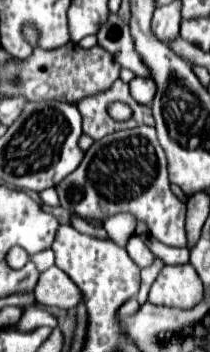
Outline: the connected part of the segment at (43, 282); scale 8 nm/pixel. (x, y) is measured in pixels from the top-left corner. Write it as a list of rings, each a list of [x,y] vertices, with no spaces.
[[[51,266],[39,276],[39,282],[35,286],[35,300],[49,308],[77,308],[83,302],[83,294],[77,288],[77,284],[57,266]]]

